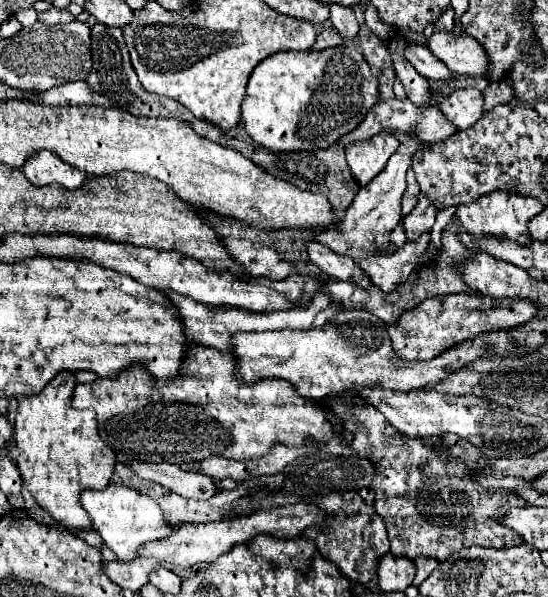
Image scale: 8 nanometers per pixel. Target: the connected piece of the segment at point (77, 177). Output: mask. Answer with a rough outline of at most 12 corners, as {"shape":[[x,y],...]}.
{"shape":[[37,152],[23,166],[35,186],[57,182],[75,190],[87,182],[53,152]]}

